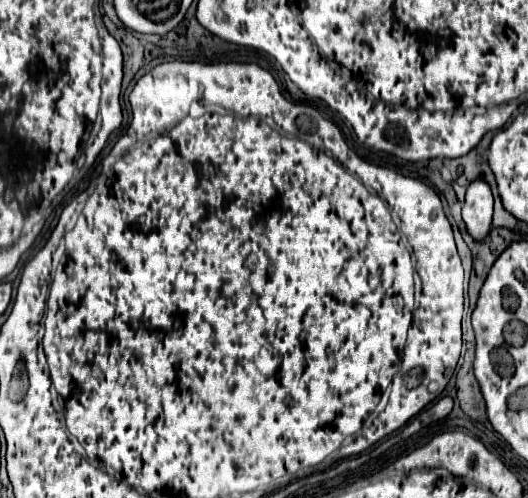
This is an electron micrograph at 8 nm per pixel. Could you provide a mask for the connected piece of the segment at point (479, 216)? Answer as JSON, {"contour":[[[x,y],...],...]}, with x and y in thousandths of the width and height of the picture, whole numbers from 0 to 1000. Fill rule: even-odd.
{"contour":[[[896,363],[884,376],[881,408],[877,408],[877,444],[888,472],[900,484],[915,484],[930,464],[934,436],[934,392],[919,363]]]}

